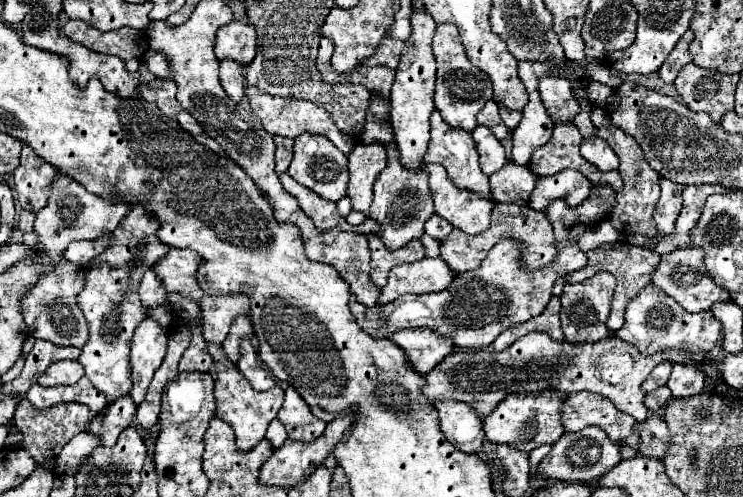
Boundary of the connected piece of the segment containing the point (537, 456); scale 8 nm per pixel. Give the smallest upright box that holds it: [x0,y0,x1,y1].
[530,445,552,479]

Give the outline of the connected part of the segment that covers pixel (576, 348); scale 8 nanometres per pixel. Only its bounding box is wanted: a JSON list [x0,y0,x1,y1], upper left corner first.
[422,331,696,421]

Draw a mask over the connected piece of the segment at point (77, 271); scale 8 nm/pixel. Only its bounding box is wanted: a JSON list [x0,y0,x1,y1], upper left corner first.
[22,261,88,347]

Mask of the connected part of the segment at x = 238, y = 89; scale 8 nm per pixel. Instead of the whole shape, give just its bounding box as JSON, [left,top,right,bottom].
[220,59,244,103]

